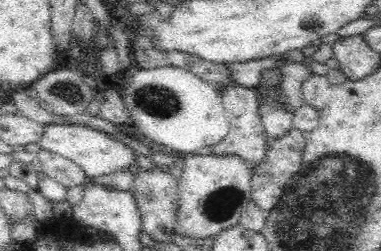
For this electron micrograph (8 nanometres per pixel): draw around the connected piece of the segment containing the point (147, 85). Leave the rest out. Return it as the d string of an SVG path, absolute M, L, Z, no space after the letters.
M178 67L133 69L122 98L130 119L144 138L150 138L148 142L178 150L180 155L216 145L228 135L229 120L219 92L190 71Z

